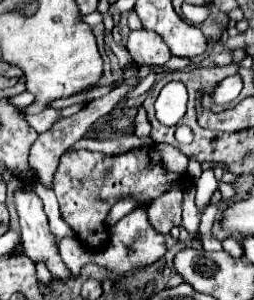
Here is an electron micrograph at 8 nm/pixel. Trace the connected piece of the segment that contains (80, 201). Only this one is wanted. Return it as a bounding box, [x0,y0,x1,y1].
[53,147,187,249]

